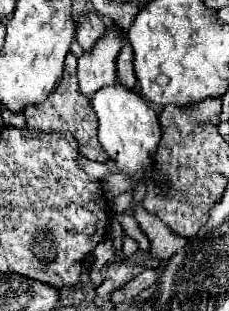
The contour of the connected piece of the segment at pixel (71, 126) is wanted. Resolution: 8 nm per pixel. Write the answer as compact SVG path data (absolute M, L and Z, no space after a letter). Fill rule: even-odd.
M67 53L65 57L65 73L63 79L59 83L59 87L47 97L47 101L43 101L41 105L31 105L25 109L25 119L27 119L27 129L33 131L45 131L45 133L71 133L77 137L79 141L79 149L81 153L91 159L91 161L99 161L99 163L107 163L109 157L107 153L103 153L103 147L97 141L97 117L91 105L83 105L83 97L79 97L79 85L77 85L77 57L73 53Z

